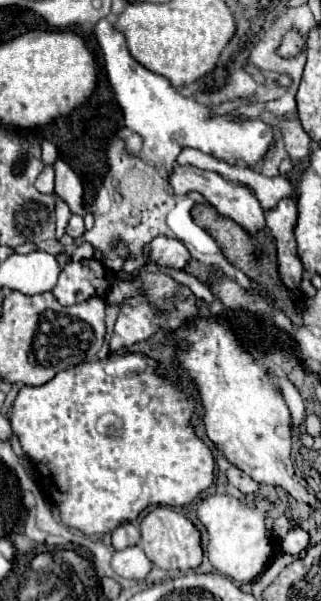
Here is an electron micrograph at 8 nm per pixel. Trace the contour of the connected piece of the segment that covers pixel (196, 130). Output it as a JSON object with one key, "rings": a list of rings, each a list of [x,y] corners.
{"rings":[[[107,18],[95,26],[95,36],[103,52],[107,80],[115,92],[115,100],[123,110],[123,124],[143,136],[143,158],[151,160],[163,174],[173,170],[175,158],[181,148],[197,148],[225,162],[247,162],[255,166],[263,160],[269,144],[273,142],[271,128],[261,120],[231,120],[227,116],[211,118],[211,110],[199,104],[195,98],[181,96],[167,78],[143,68],[131,54],[125,42],[125,34],[115,28]]]}

